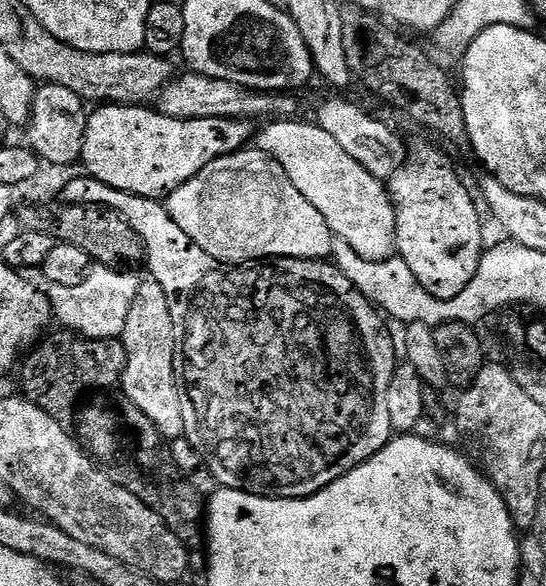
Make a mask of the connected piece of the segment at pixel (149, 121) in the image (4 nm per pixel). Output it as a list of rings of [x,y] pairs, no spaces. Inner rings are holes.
[[[119,104],[100,106],[95,111],[88,117],[88,129],[80,155],[82,165],[84,164],[83,171],[93,180],[102,182],[106,186],[114,186],[123,192],[133,192],[135,196],[167,197],[169,192],[178,190],[178,186],[190,182],[194,174],[201,172],[207,164],[214,162],[219,156],[229,156],[231,152],[241,151],[254,136],[253,125],[247,120],[226,118],[179,120],[166,117],[160,111],[148,106]]]

